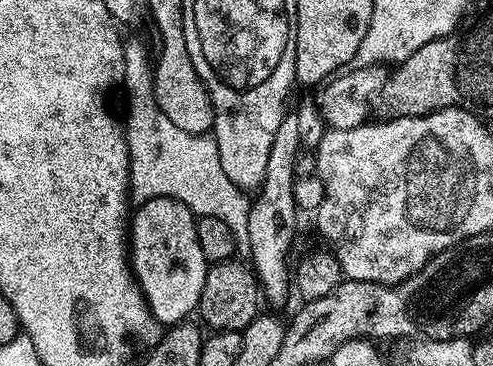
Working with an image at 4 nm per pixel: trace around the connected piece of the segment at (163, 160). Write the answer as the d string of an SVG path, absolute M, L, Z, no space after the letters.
M128 39L124 44L124 81L122 91L128 94L128 120L123 120L124 135L128 139L128 186L130 199L139 205L148 199L176 199L186 205L193 215L199 217L218 217L218 221L230 225L230 233L234 233L237 252L241 256L250 256L250 233L247 232L247 222L250 221L252 208L249 196L241 188L232 184L222 169L222 161L218 157L218 145L211 134L195 135L178 129L178 125L170 122L170 117L162 113L156 104L156 94L152 92L152 71L144 71L144 58L148 55L143 45L136 39Z

